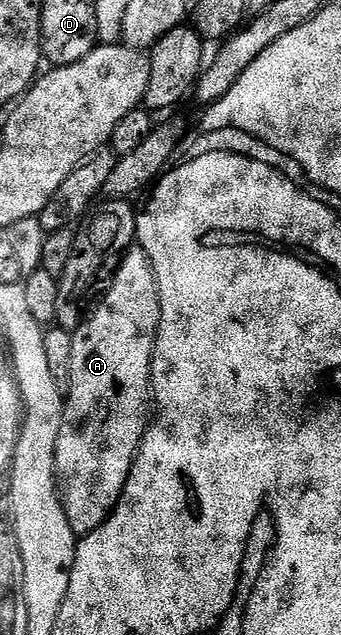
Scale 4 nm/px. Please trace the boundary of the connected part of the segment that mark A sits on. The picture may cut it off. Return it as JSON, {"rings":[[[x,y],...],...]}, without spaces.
{"rings":[[[132,245],[123,252],[114,271],[115,280],[103,304],[88,319],[86,316],[73,332],[75,340],[71,382],[65,391],[63,424],[55,450],[55,481],[58,484],[59,500],[63,502],[69,525],[76,537],[93,533],[93,529],[97,529],[110,517],[111,510],[125,489],[125,481],[149,423],[148,408],[146,411],[143,406],[149,403],[151,355],[155,351],[155,332],[159,330],[157,277],[145,249],[138,245]]]}

